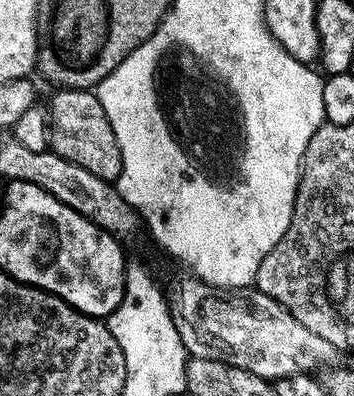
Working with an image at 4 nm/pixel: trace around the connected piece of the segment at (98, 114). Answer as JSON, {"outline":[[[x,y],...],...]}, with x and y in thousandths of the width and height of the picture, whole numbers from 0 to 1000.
{"outline":[[[181,222],[155,235],[136,270],[147,306],[136,323],[138,371],[169,389],[169,399],[237,419],[249,439],[271,439],[285,455],[331,457],[345,434],[339,359],[328,359],[328,338],[316,338],[316,308],[305,308],[305,288],[294,288],[294,268],[282,268],[274,240],[237,222]]]}

